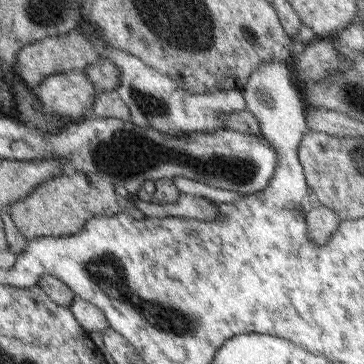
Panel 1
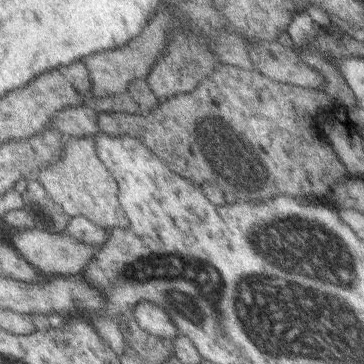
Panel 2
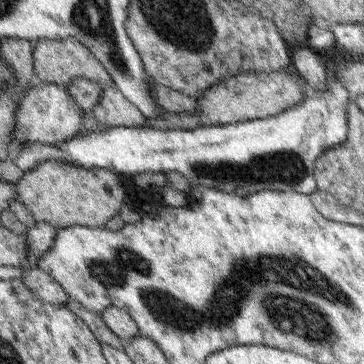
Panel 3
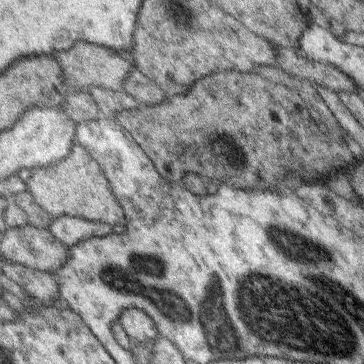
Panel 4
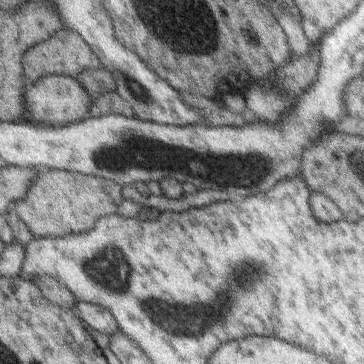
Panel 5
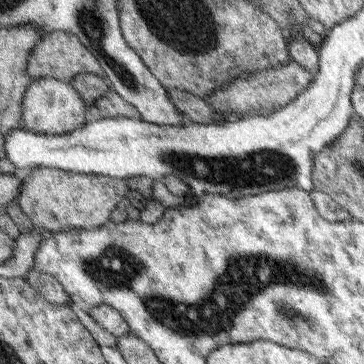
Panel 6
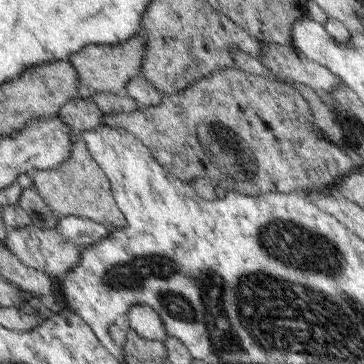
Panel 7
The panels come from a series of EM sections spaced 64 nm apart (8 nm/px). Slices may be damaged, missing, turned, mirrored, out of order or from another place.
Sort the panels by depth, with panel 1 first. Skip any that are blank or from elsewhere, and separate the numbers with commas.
1, 5, 6, 3, 4, 7, 2

